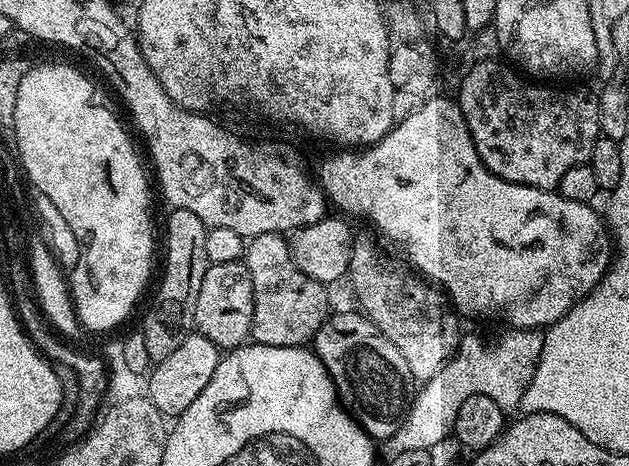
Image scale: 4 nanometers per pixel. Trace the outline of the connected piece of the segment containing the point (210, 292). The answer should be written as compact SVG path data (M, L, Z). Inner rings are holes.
M243 259L209 264L202 274L198 302L194 306L194 328L222 350L240 347L251 337L254 318L254 286Z

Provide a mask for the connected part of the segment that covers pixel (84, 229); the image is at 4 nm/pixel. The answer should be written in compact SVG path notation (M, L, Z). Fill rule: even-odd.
M38 63L35 66L32 66L29 72L26 74L25 78L22 79L22 84L18 89L17 96L17 105L14 111L14 126L13 130L15 132L15 151L18 153L19 163L24 164L24 172L28 175L28 180L33 184L34 187L37 188L38 191L41 192L45 197L43 198L47 203L53 204L54 206L58 206L60 208L60 217L59 219L62 221L63 227L67 229L67 231L72 232L74 238L77 239L77 242L80 244L80 257L78 258L76 268L71 269L70 272L70 283L72 286L72 301L74 302L74 306L76 307L76 316L81 322L81 325L85 329L89 328L92 332L108 332L111 328L116 328L120 323L123 322L124 319L127 318L128 315L132 312L132 307L135 306L136 303L140 300L140 295L144 292L144 287L148 284L148 279L152 276L152 212L148 209L148 180L150 184L150 176L144 173L144 168L140 165L140 156L136 153L136 148L132 145L132 140L128 137L128 132L126 129L120 125L120 120L115 116L114 113L111 112L110 109L107 108L106 105L103 104L102 101L96 97L96 88L91 84L90 81L87 80L86 77L83 76L82 73L79 72L76 68L71 68L68 64L40 64Z

